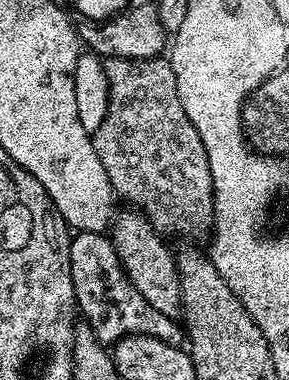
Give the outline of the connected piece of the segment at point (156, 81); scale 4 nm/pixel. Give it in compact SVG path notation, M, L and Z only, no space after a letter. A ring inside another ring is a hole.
M159 57L157 59L106 59L104 62L104 73L108 77L108 85L110 86L110 100L108 101L108 113L104 117L104 121L100 125L100 129L96 129L92 132L92 138L94 141L94 148L96 149L96 157L100 157L100 165L104 165L104 173L108 173L108 181L114 186L114 194L119 200L127 199L127 204L133 205L137 210L141 211L145 215L146 220L158 231L158 234L163 237L171 237L170 235L183 235L183 240L186 241L198 241L203 237L211 234L214 226L214 186L212 185L212 173L208 169L208 153L204 153L204 141L200 141L200 133L196 133L196 125L192 125L191 112L184 106L180 105L180 97L178 96L178 90L176 89L176 73L172 73L172 65L170 64L169 58Z

